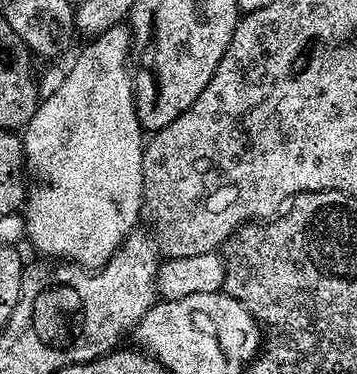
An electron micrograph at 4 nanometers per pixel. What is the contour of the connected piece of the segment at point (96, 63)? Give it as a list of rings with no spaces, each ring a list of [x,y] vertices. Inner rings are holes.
[[[127,23],[115,24],[106,34],[89,39],[88,44],[76,56],[72,69],[64,76],[64,81],[45,95],[36,105],[34,118],[30,118],[28,127],[23,129],[22,143],[24,146],[24,158],[27,167],[40,179],[40,184],[31,185],[26,199],[22,205],[25,233],[27,243],[30,242],[38,251],[41,257],[55,258],[60,262],[71,262],[79,264],[81,268],[95,270],[102,267],[111,256],[124,244],[124,239],[131,232],[137,231],[142,220],[142,209],[144,207],[144,179],[142,178],[142,158],[144,157],[144,146],[146,143],[145,129],[140,126],[140,119],[136,113],[136,93],[134,91],[134,72],[128,69],[128,51],[133,51],[134,41],[129,25]]]

